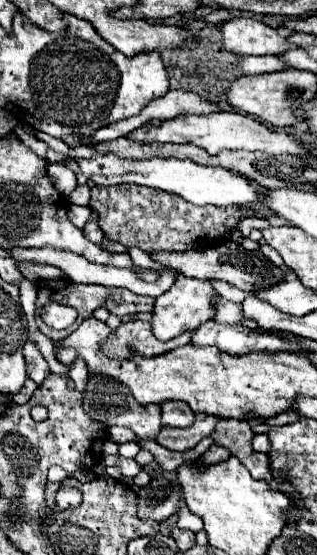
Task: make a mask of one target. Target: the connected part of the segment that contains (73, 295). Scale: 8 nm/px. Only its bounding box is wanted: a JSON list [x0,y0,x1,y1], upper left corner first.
[36,279,154,339]

